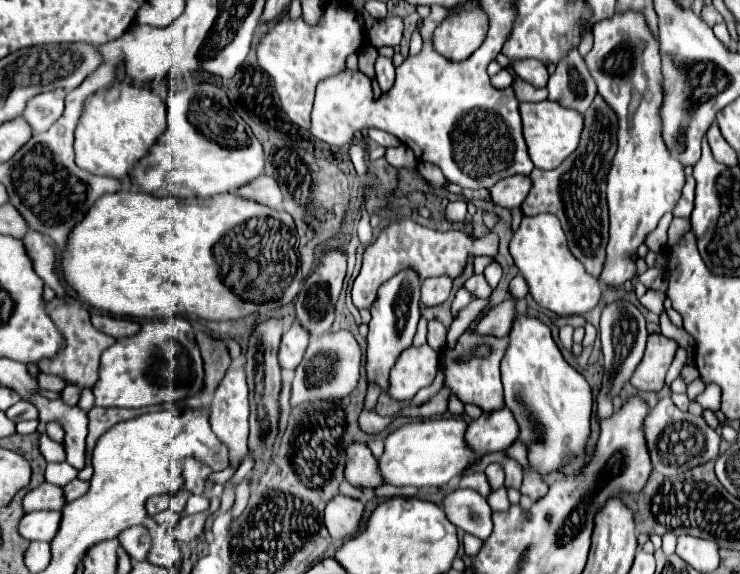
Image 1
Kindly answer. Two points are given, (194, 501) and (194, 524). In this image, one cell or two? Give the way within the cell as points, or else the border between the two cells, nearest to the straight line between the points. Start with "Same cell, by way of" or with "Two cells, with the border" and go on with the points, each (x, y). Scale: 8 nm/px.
Two cells, with the border (183, 515), (188, 516), (198, 514), (209, 509)

